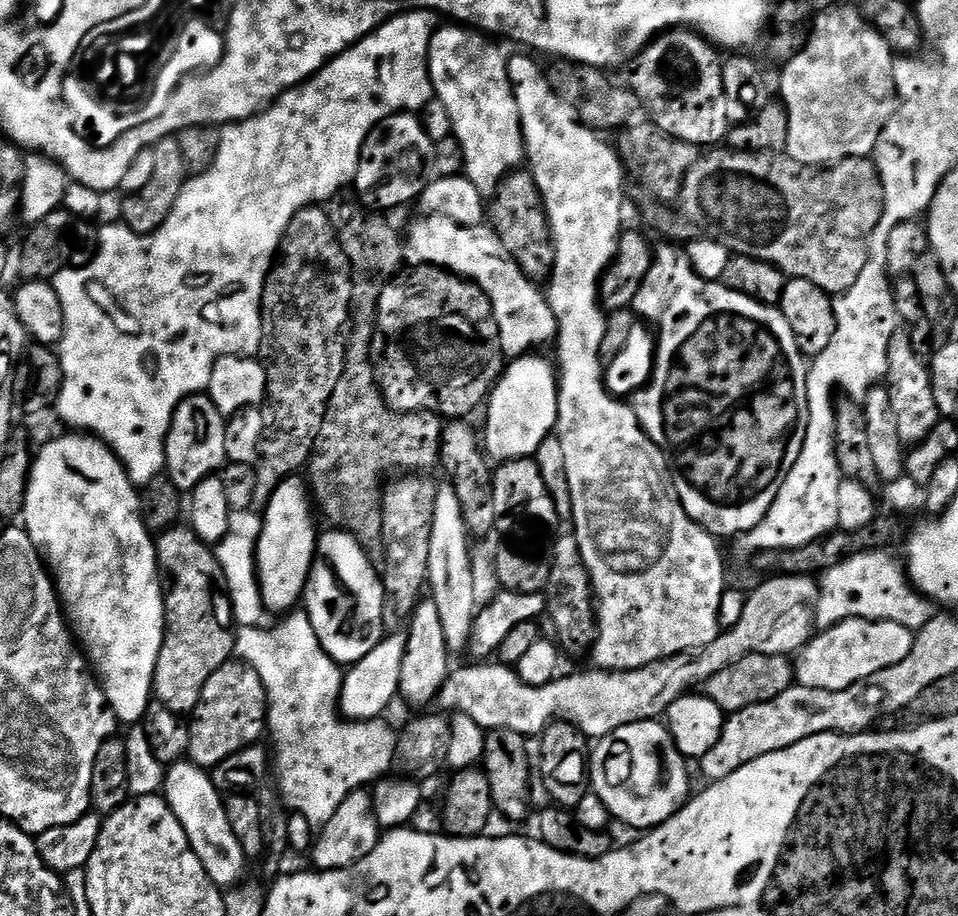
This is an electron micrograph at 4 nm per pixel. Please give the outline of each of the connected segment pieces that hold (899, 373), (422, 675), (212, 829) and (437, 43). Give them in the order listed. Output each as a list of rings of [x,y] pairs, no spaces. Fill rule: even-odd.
[[[898,330],[890,338],[888,351],[888,374],[886,387],[890,394],[890,402],[894,402],[894,415],[898,421],[898,435],[902,437],[905,446],[922,442],[930,430],[941,420],[938,402],[934,402],[934,386],[932,373],[925,357],[918,355],[912,345],[907,331]]]
[[[431,598],[421,599],[417,604],[416,609],[412,611],[412,618],[406,628],[408,641],[406,642],[406,654],[402,658],[402,674],[400,675],[400,691],[399,699],[405,700],[408,704],[413,704],[414,707],[420,708],[416,710],[424,710],[427,704],[435,705],[437,703],[442,686],[448,680],[450,665],[450,653],[446,646],[446,634],[442,634],[442,621],[438,615],[438,606]]]
[[[191,762],[171,765],[164,774],[162,795],[178,822],[182,822],[182,830],[186,830],[186,838],[194,854],[198,854],[198,862],[202,862],[206,874],[210,874],[210,878],[221,890],[239,885],[246,876],[246,857],[234,830],[230,830],[222,793],[214,786],[211,775]]]
[[[440,26],[432,33],[428,73],[435,99],[440,100],[450,116],[451,135],[462,146],[463,175],[488,198],[502,178],[517,171],[526,160],[516,90],[508,73],[509,57],[504,56],[495,39],[468,26],[452,27],[456,28]]]

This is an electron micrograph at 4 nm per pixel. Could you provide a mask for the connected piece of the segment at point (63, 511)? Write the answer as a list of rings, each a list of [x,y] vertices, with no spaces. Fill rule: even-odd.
[[[68,434],[72,436],[56,436],[48,440],[31,457],[31,468],[28,472],[27,488],[25,490],[25,502],[22,513],[22,527],[28,533],[28,537],[34,542],[34,546],[42,553],[50,575],[56,585],[57,593],[62,601],[62,611],[75,635],[78,643],[86,653],[95,675],[98,677],[100,687],[104,689],[108,705],[112,707],[112,713],[117,721],[124,726],[136,726],[141,723],[148,709],[148,705],[154,696],[152,683],[158,666],[158,654],[162,650],[164,641],[164,591],[160,589],[160,573],[156,566],[156,546],[153,537],[140,517],[140,492],[132,479],[124,473],[124,467],[120,459],[104,445],[98,437],[91,434]]]

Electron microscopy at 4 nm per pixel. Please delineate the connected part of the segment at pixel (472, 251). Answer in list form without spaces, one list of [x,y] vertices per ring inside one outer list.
[[[424,214],[412,224],[408,236],[406,232],[406,248],[409,253],[417,256],[420,264],[431,264],[434,268],[445,268],[447,272],[453,272],[465,280],[471,280],[478,285],[490,298],[492,303],[492,314],[496,318],[498,334],[500,335],[500,345],[505,357],[515,358],[529,355],[533,350],[540,350],[543,344],[551,345],[556,338],[556,315],[550,305],[548,305],[547,295],[540,292],[535,283],[528,279],[528,275],[519,268],[512,257],[508,255],[506,246],[498,238],[498,234],[493,232],[491,227],[481,226],[471,228],[462,226],[445,216],[435,214]]]

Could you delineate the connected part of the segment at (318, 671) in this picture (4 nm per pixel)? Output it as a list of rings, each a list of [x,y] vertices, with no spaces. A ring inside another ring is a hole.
[[[296,610],[281,622],[277,628],[235,629],[235,655],[249,664],[262,678],[268,695],[267,731],[272,732],[274,749],[274,776],[278,781],[280,798],[284,807],[298,815],[305,815],[313,826],[322,826],[334,818],[334,810],[346,802],[351,792],[359,792],[387,777],[393,771],[392,759],[396,749],[397,733],[392,732],[383,719],[349,722],[340,711],[340,691],[344,685],[345,673],[341,665],[322,646],[312,625],[311,615]]]

